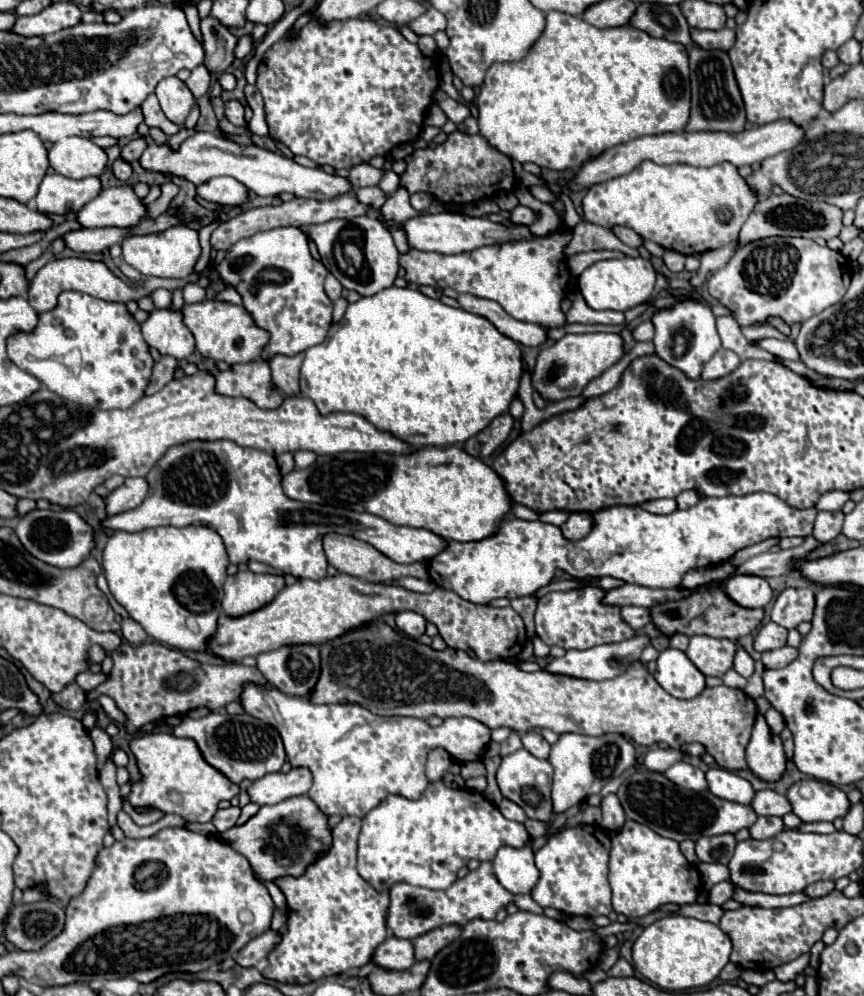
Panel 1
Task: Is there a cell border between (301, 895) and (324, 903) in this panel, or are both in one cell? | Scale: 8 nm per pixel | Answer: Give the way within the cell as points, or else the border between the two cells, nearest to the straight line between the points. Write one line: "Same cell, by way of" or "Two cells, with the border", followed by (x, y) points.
Same cell, by way of (312, 897)

